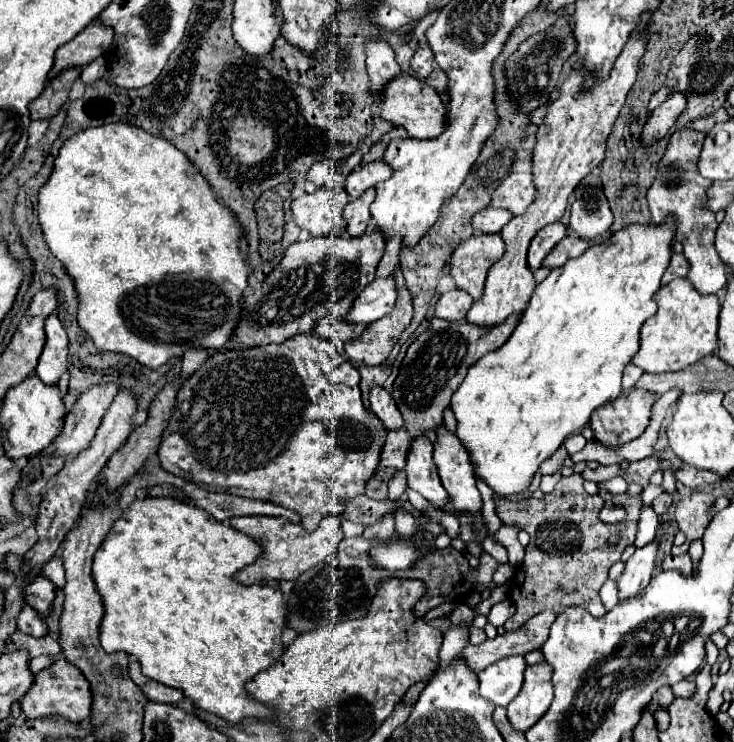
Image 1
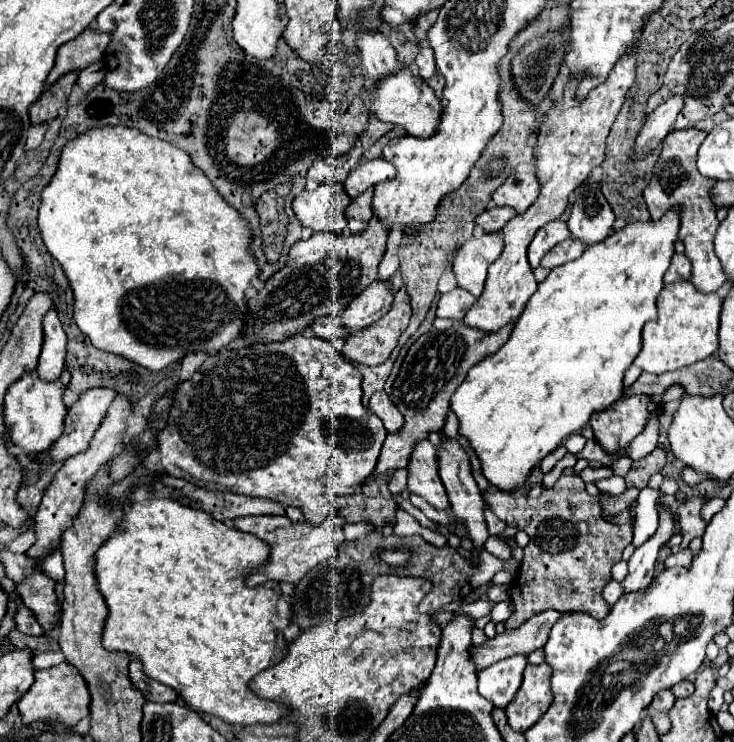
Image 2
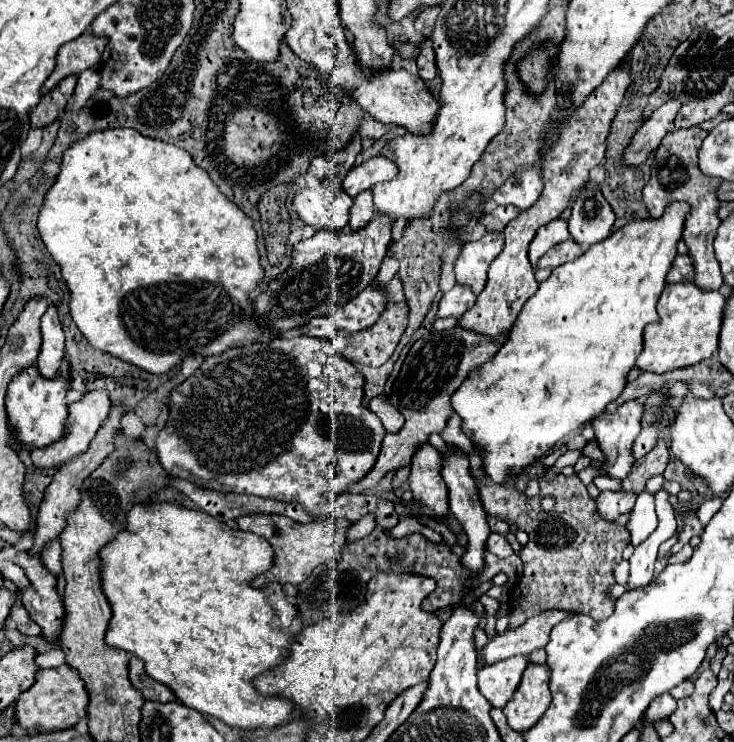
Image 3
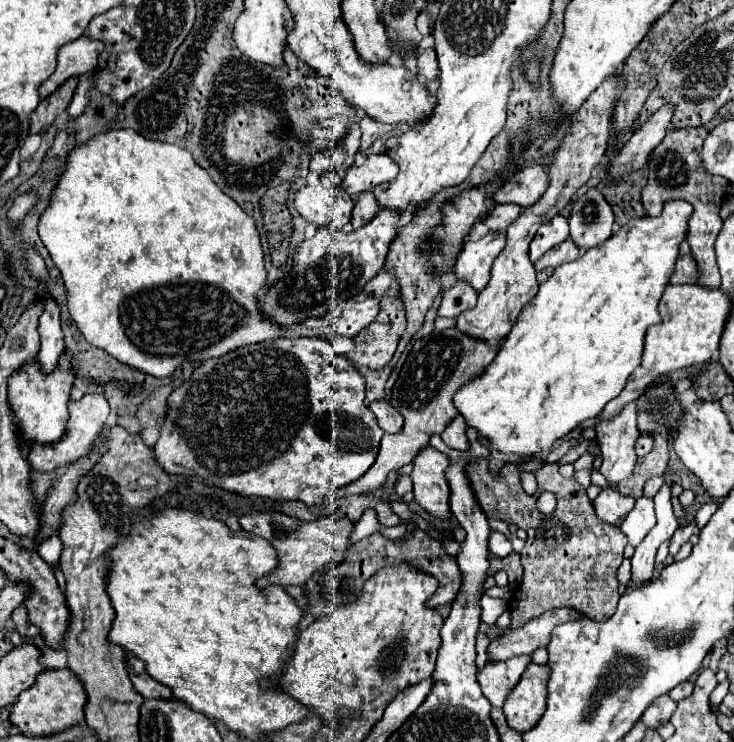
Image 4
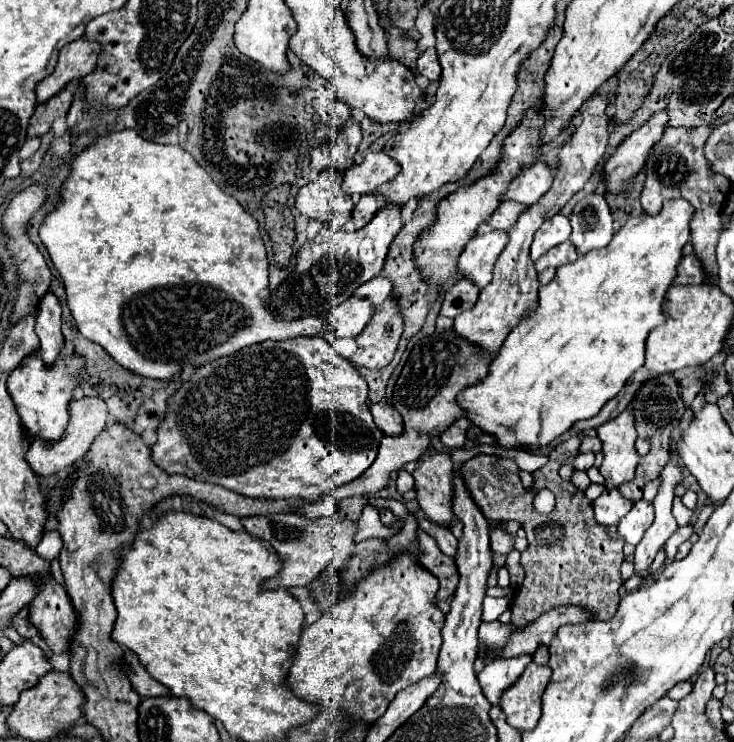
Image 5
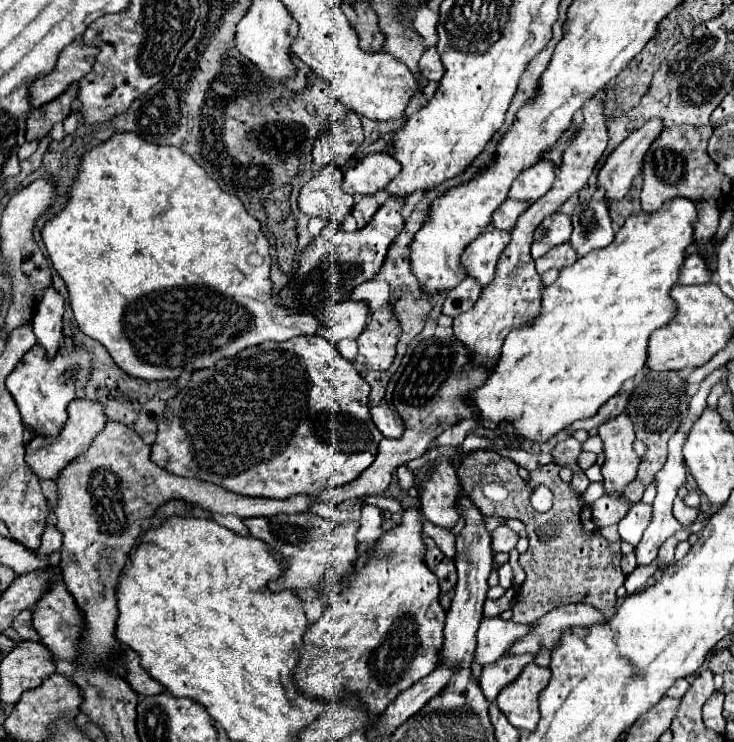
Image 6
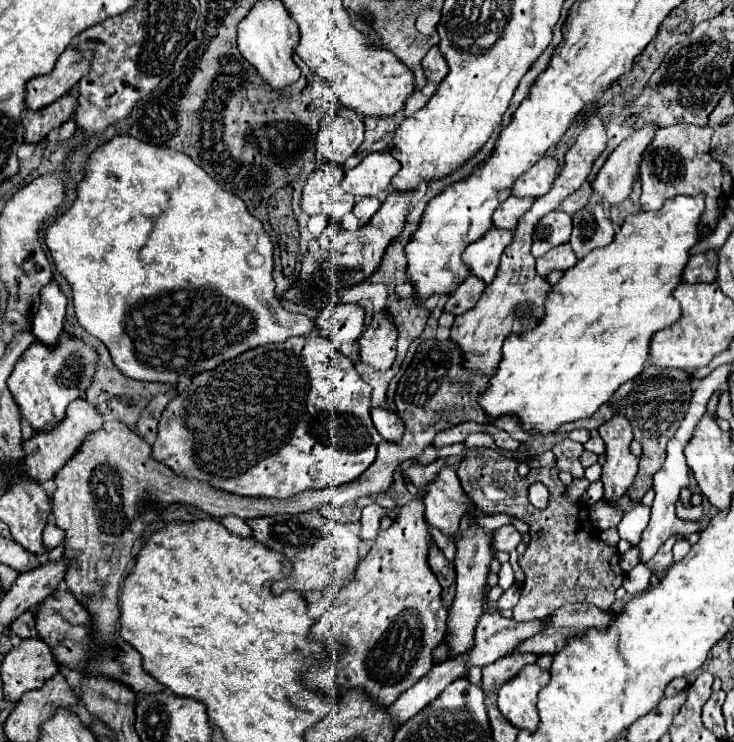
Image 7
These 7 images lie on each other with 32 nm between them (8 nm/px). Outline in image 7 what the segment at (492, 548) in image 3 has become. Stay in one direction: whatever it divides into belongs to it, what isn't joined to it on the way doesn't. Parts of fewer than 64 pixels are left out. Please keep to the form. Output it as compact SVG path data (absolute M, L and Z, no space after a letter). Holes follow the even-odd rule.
M510 524L494 530L494 532L492 532L492 538L494 538L494 540L492 540L494 548L500 550L500 552L512 552L512 550L516 550L518 542L522 540L520 532L516 532L514 526L510 526Z

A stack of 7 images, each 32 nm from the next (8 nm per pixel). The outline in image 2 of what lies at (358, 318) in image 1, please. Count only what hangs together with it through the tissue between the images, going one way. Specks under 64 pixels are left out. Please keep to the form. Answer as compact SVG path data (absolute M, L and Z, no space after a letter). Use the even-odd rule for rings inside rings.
M374 280L352 304L338 316L338 322L342 326L348 326L348 330L366 328L380 320L392 306L392 284L390 280Z

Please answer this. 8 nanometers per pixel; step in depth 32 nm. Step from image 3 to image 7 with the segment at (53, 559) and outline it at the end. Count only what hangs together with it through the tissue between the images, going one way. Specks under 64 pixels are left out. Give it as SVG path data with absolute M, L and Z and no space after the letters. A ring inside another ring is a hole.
M46 524L46 528L44 528L44 546L46 546L46 550L52 550L52 548L56 548L58 544L62 544L62 540L64 540L64 532L60 532L60 528L58 526L54 526L54 524Z

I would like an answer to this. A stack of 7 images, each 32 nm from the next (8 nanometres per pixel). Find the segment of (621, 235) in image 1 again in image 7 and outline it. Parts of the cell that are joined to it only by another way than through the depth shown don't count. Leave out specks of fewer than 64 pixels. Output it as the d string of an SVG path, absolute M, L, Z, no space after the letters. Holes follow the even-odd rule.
M676 196L676 198L670 198L664 202L664 206L656 212L638 212L638 214L630 214L626 216L620 232L614 236L612 244L604 246L604 248L598 248L598 250L592 250L588 256L584 256L582 260L576 262L576 266L564 270L562 278L550 288L548 296L546 296L546 304L544 304L544 316L540 318L540 322L528 330L528 332L520 332L520 334L510 334L508 340L504 342L504 348L502 348L502 360L500 360L500 366L496 370L496 376L492 376L488 380L488 388L484 392L480 392L480 398L478 398L478 404L480 408L486 412L486 416L490 416L492 420L500 418L500 416L516 416L520 426L524 428L524 432L530 432L530 434L542 434L542 436L548 436L552 432L556 432L562 424L568 424L568 422L574 422L574 420L580 420L580 418L590 418L602 404L606 404L610 400L610 396L626 382L626 380L632 380L636 378L642 370L644 370L644 364L648 362L648 348L650 348L650 338L656 330L660 328L668 328L670 324L674 324L678 318L680 318L680 304L672 298L672 290L680 284L680 276L682 276L682 270L684 270L684 264L688 262L688 256L690 256L690 248L702 240L700 232L696 232L698 228L698 222L700 222L700 216L704 212L704 196L696 196L696 198L688 198L688 196Z

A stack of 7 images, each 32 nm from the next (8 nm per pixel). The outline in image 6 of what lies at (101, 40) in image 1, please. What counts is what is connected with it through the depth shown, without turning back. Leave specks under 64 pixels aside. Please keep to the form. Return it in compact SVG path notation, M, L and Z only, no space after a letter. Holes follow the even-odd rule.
M76 40L68 44L58 58L56 68L52 74L36 80L30 88L30 102L34 108L40 104L46 104L48 100L54 100L60 92L64 92L72 82L78 82L82 76L86 76L96 60L96 46L82 44L82 40Z

